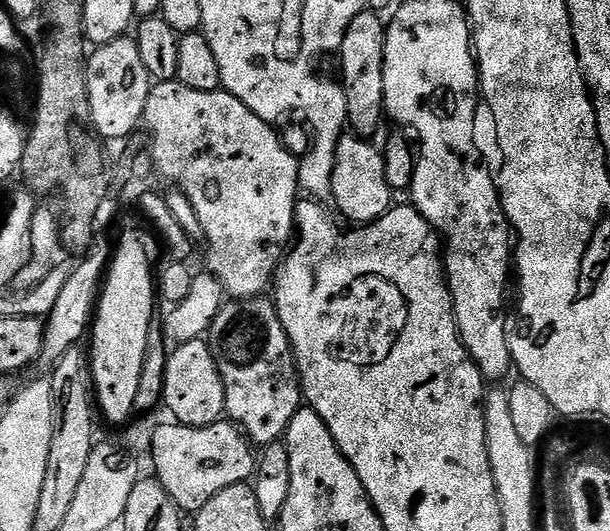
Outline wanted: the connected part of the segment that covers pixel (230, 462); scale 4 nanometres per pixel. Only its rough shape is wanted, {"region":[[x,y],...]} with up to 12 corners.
{"region":[[228,421],[155,433],[155,478],[185,513],[258,460]]}

